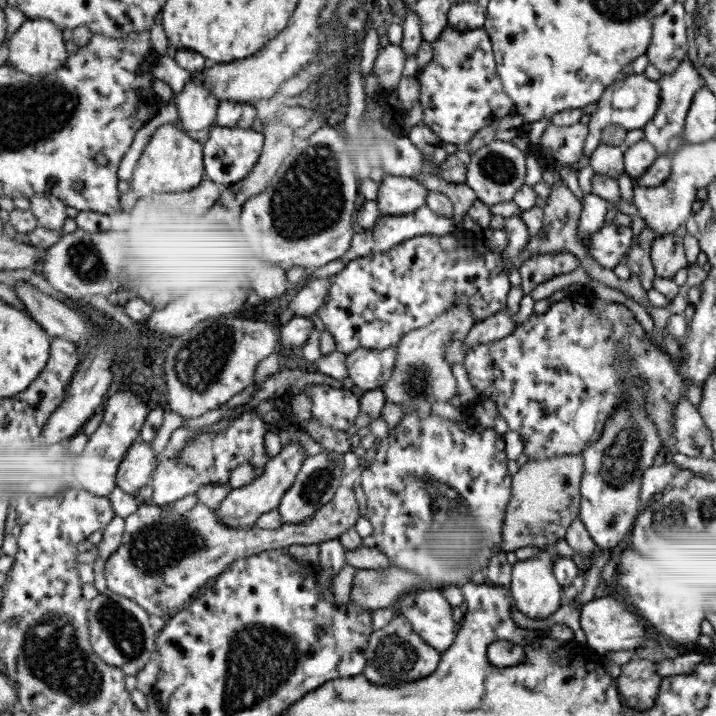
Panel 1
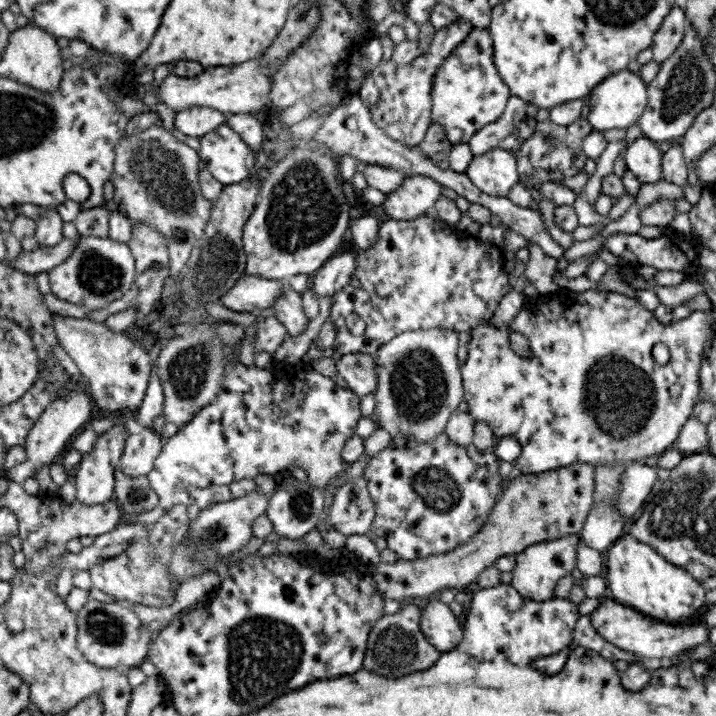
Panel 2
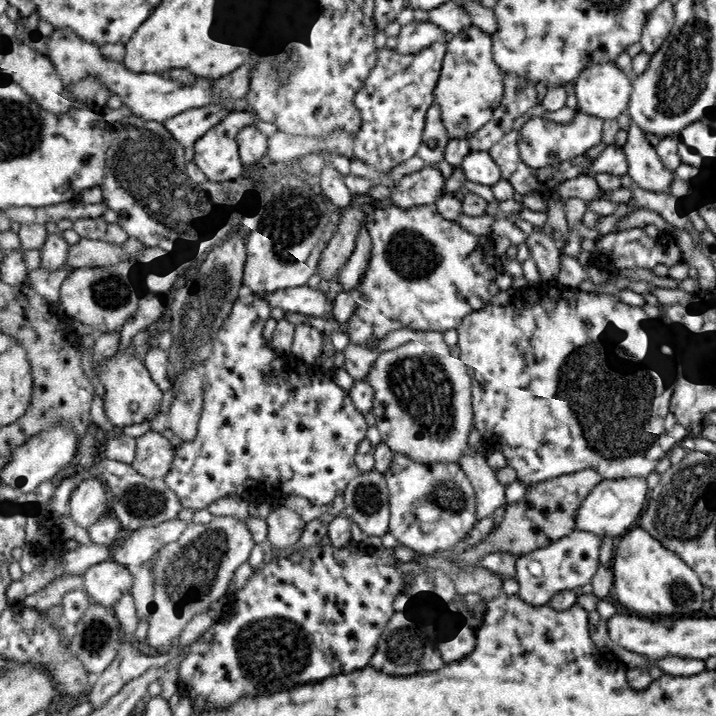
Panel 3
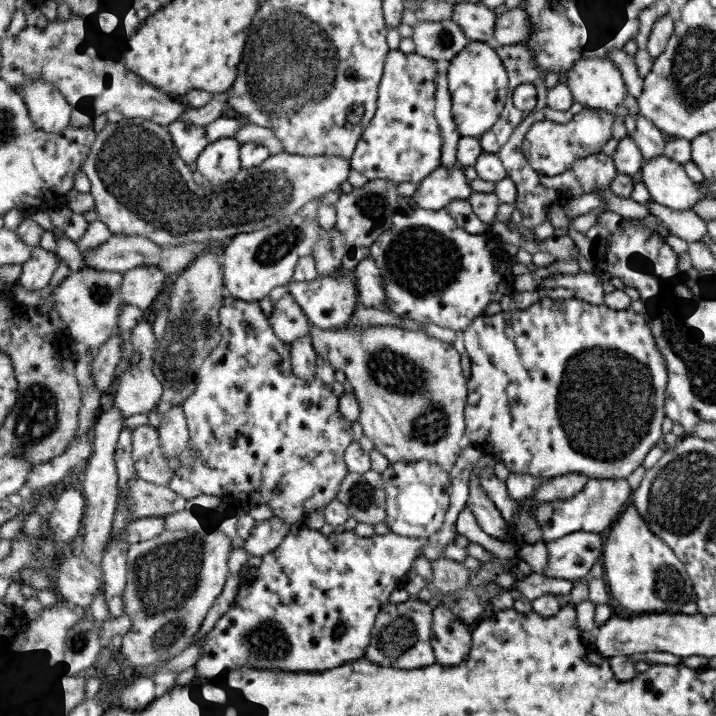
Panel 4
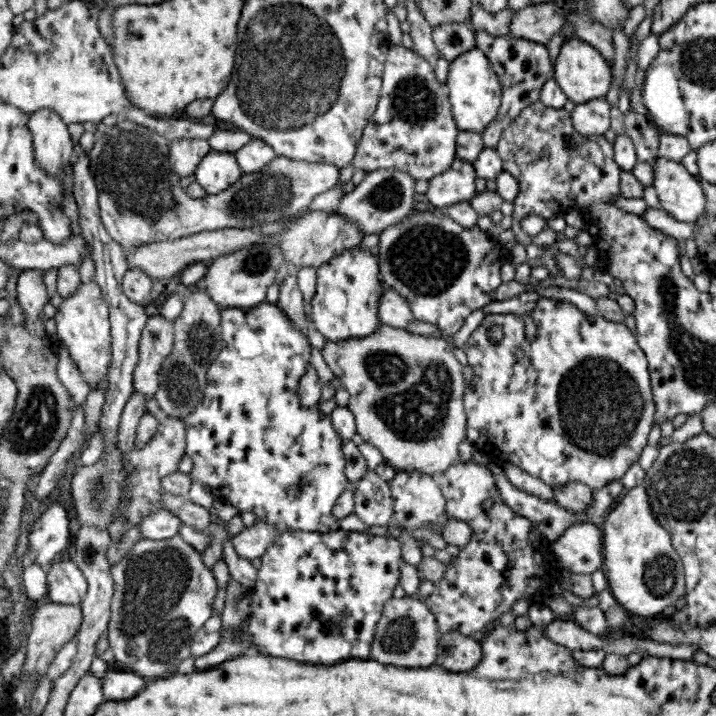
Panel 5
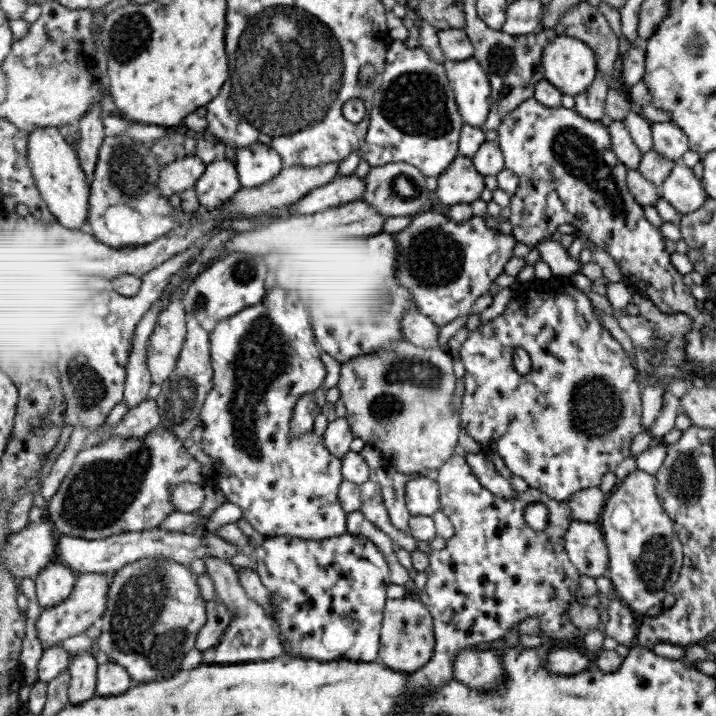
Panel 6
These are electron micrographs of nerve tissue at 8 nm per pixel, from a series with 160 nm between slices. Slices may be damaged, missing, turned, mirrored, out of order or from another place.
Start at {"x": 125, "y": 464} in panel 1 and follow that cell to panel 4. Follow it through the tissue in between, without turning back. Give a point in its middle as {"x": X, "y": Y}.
{"x": 151, "y": 465}

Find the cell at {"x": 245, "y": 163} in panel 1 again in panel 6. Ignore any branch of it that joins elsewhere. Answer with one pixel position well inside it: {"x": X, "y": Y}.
{"x": 222, "y": 180}

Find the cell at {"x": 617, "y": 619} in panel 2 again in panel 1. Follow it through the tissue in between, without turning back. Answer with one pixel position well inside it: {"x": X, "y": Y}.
{"x": 609, "y": 626}

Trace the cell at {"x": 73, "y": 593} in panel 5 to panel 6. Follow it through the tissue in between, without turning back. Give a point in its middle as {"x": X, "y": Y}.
{"x": 55, "y": 584}

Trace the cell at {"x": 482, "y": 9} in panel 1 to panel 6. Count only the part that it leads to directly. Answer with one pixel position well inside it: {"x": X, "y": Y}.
{"x": 416, "y": 120}

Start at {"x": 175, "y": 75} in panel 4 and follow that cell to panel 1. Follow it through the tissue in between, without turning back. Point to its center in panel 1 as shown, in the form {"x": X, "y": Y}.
{"x": 228, "y": 5}

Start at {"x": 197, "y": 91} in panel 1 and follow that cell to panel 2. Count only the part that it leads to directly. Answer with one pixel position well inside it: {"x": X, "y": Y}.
{"x": 197, "y": 122}

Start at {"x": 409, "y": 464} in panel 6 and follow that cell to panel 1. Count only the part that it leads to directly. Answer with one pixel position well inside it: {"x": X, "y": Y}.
{"x": 422, "y": 377}

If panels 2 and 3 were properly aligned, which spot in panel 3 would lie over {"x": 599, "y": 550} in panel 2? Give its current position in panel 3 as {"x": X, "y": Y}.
{"x": 607, "y": 554}

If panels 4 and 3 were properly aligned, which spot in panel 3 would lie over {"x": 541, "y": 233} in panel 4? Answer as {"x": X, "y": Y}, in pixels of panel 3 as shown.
{"x": 533, "y": 229}

